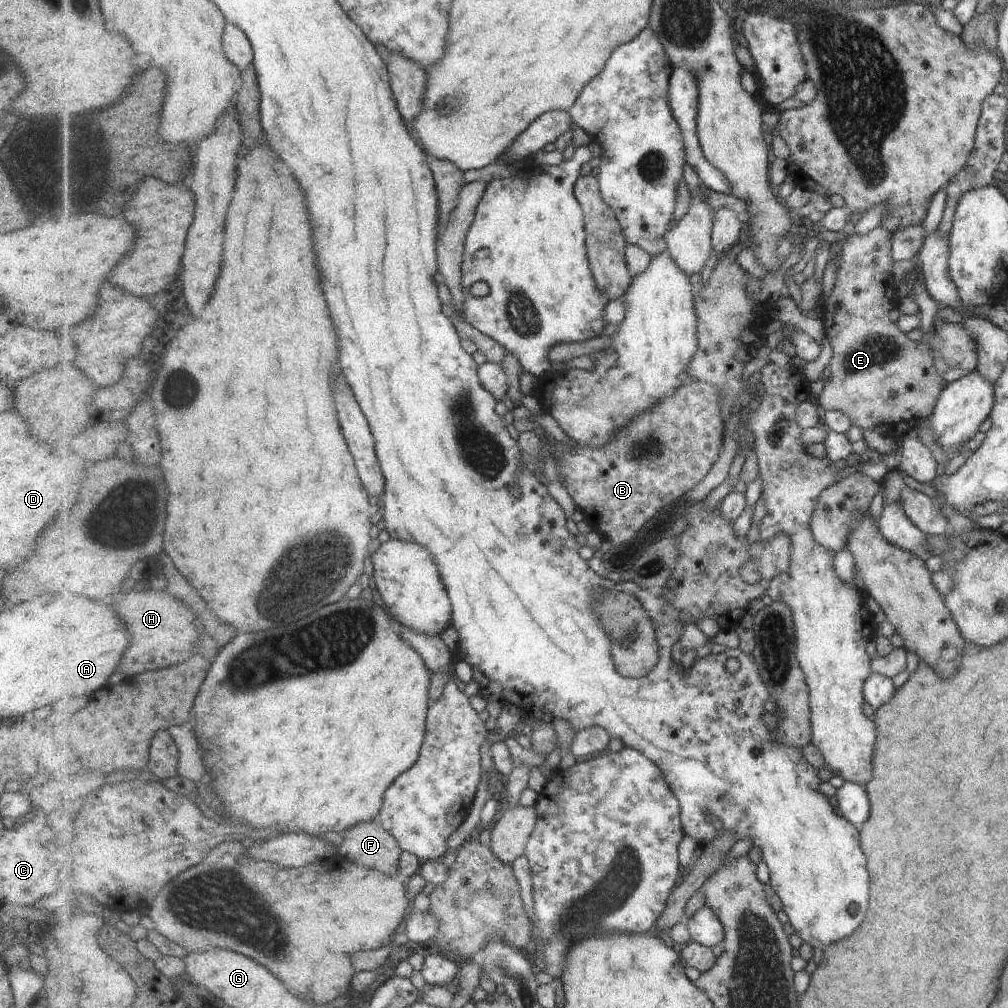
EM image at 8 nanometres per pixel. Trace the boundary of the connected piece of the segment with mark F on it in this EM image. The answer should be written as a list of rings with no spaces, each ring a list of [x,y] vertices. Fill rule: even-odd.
[[[361,823],[345,832],[340,852],[351,862],[390,877],[399,877],[402,848],[387,829],[377,823]]]

